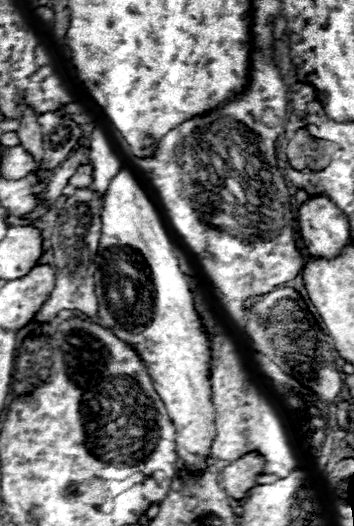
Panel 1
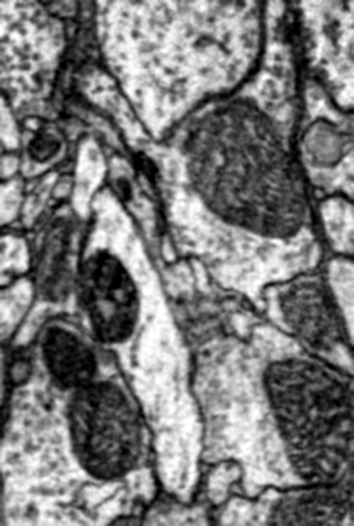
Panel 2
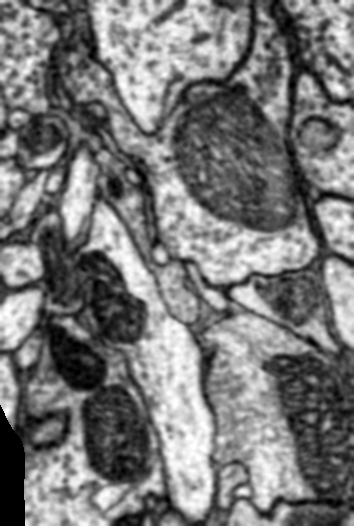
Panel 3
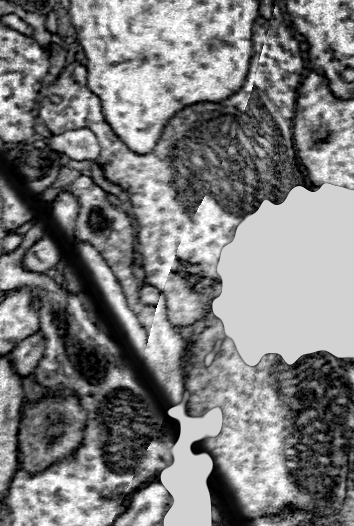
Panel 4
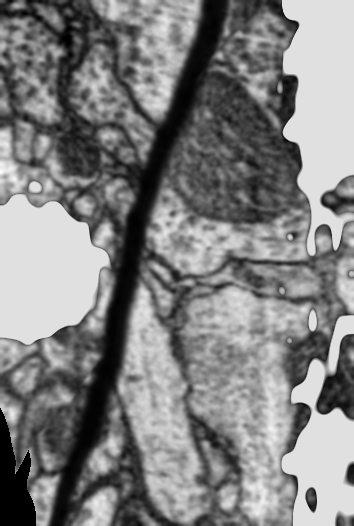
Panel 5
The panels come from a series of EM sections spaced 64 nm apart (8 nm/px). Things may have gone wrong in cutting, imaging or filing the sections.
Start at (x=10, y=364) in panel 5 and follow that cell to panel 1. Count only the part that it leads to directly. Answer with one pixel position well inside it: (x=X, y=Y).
(x=20, y=299)

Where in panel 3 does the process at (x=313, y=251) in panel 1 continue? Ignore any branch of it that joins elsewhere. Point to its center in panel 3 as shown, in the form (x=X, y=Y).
(x=347, y=232)

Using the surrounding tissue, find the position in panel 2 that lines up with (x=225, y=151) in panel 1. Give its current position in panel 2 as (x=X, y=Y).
(x=239, y=144)

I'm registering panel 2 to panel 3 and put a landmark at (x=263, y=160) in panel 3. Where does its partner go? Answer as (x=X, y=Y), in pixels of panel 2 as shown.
(x=272, y=165)

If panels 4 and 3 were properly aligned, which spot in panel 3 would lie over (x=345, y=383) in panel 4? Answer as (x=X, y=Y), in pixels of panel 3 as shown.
(x=344, y=391)

